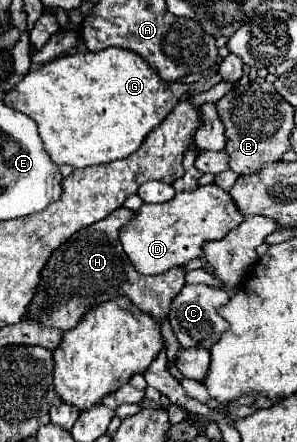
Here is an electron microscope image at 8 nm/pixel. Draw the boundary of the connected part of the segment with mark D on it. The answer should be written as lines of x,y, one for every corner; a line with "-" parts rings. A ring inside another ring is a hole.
210,183
190,193
176,193
166,203
144,203
126,227
120,229
120,243
138,273
160,275
190,259
202,257
202,243
222,239
230,229
242,223
242,219
230,195

